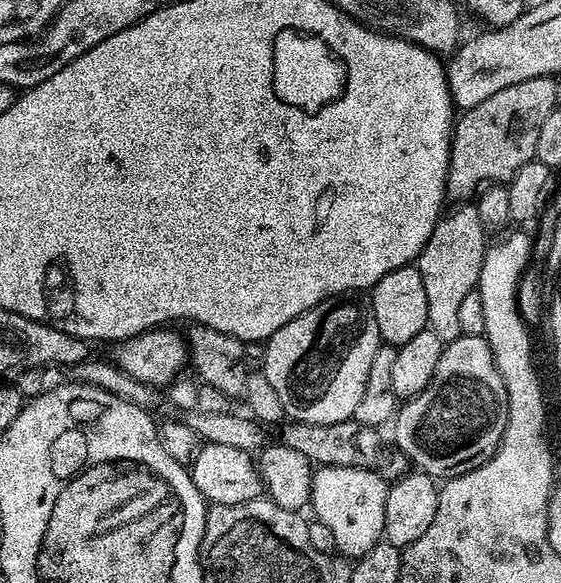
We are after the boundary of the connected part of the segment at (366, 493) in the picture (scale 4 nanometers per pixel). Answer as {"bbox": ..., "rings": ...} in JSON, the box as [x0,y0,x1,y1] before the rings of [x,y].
{"bbox":[309,467,388,560],"rings":[[[325,467],[314,472],[309,506],[314,507],[317,522],[328,525],[336,537],[338,551],[347,560],[359,559],[368,549],[383,542],[384,501],[388,483],[367,467]]]}

